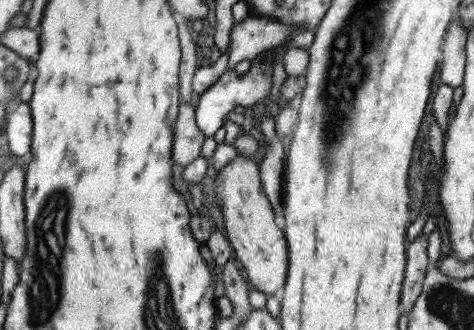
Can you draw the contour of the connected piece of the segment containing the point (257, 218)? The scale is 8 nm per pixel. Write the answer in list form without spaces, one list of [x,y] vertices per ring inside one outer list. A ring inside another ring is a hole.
[[[238,153],[231,161],[215,171],[213,193],[222,214],[225,237],[235,258],[246,272],[246,280],[265,296],[283,288],[287,271],[287,244],[283,232],[274,220],[271,204],[263,193],[257,164],[252,157]]]

